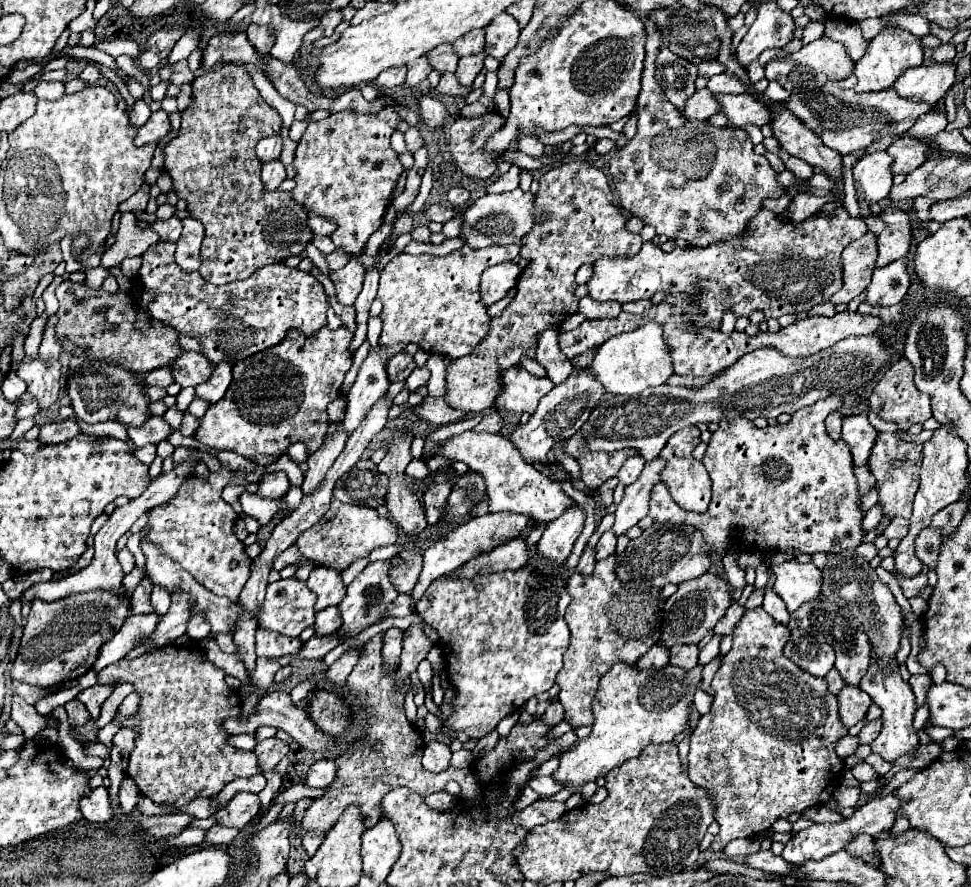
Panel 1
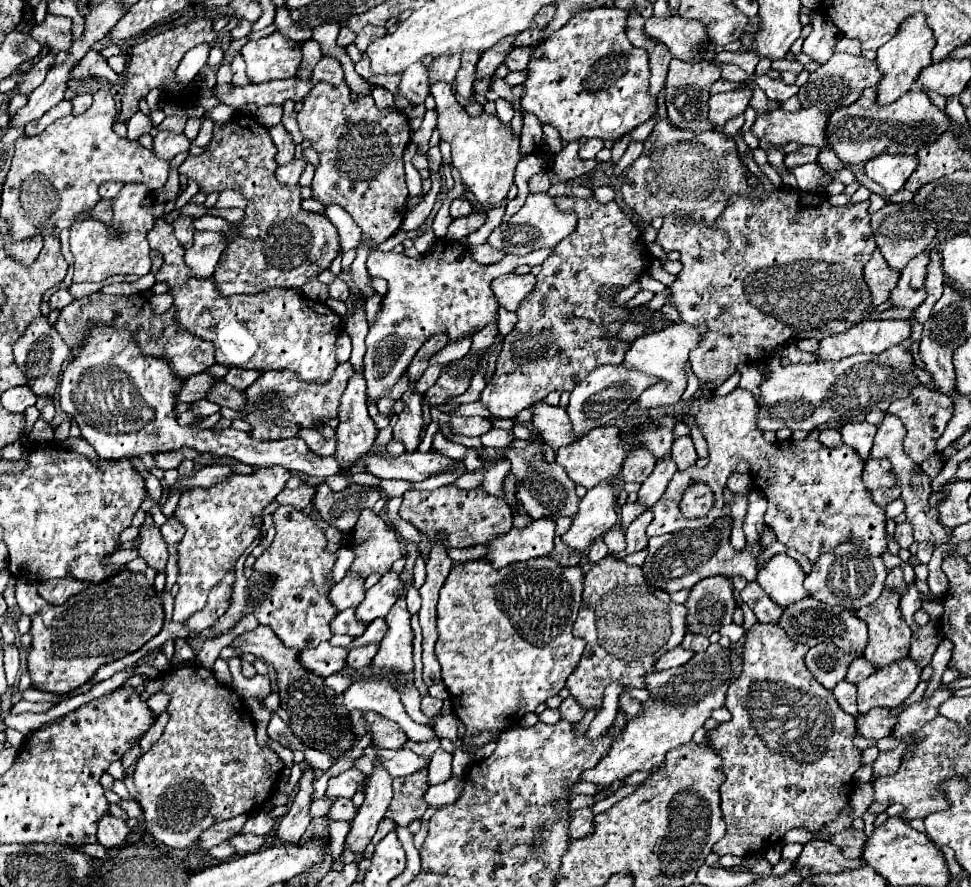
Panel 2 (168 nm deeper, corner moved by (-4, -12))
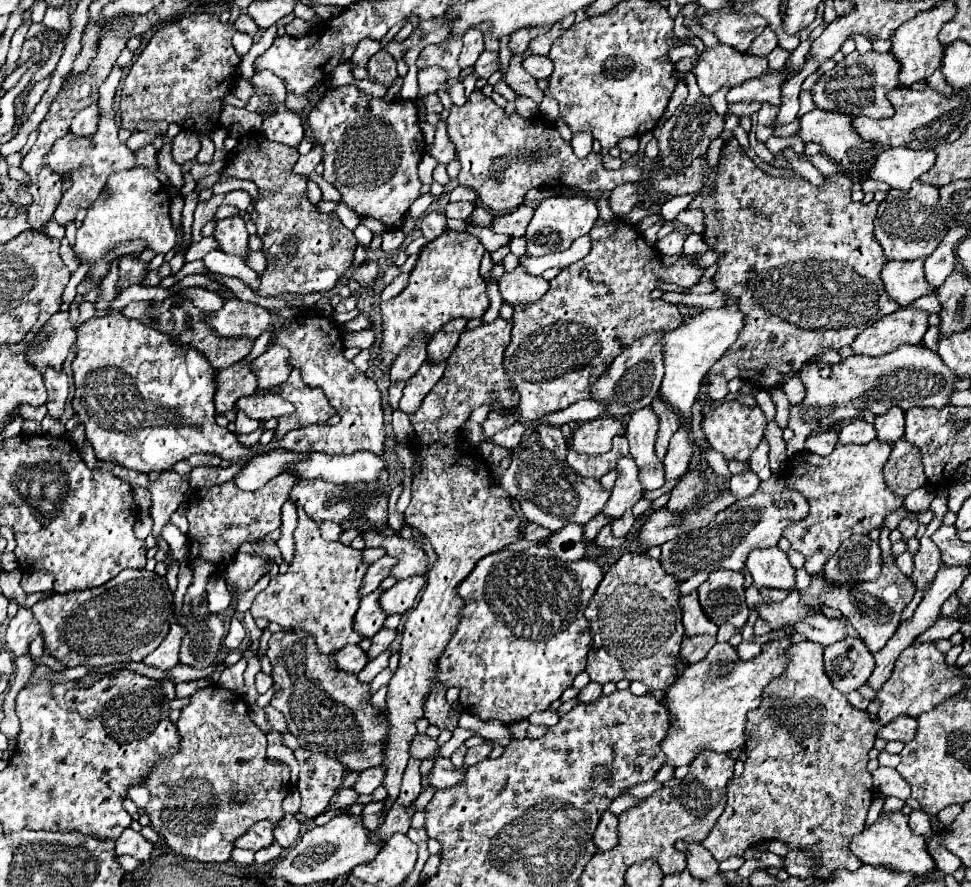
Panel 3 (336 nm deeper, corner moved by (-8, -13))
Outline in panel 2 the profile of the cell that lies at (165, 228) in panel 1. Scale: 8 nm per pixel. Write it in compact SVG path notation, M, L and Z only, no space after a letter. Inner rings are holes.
M180 215L176 221L174 221L174 231L176 231L176 239L180 241L180 245L184 247L184 249L188 249L188 247L192 247L192 237L194 237L194 225L192 225L192 221L194 221L196 217L186 217L186 215Z

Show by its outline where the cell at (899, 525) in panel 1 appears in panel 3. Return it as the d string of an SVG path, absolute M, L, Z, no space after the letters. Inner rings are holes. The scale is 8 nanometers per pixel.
M904 518L898 526L898 530L902 532L902 538L908 540L908 538L914 538L916 536L916 530L918 530L918 520L908 520Z

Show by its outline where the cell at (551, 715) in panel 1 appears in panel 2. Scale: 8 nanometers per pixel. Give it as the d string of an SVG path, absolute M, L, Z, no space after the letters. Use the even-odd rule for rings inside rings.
M566 697L566 699L562 701L562 705L560 705L560 715L562 715L562 719L566 719L566 721L570 721L570 723L578 723L578 721L582 721L582 717L586 715L586 711L584 711L584 707L580 707L580 705L576 703L576 699Z

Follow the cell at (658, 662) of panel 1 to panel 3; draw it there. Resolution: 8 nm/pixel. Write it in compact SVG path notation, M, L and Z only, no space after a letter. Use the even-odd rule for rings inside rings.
M692 636L692 638L684 638L684 642L680 646L680 660L686 666L696 664L698 660L702 660L708 654L708 648L712 648L712 644L716 644L714 636Z

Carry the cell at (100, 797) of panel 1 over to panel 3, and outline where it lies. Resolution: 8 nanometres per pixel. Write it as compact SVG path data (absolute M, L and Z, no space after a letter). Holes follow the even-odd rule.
M126 828L116 840L116 852L134 856L138 860L148 860L152 852L152 844L146 838L142 838L138 832L134 832L132 828Z

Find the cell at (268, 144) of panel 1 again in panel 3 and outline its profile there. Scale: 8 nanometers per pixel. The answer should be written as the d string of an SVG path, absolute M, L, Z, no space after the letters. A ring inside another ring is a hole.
M256 72L252 76L252 84L256 86L256 94L250 98L252 110L264 114L264 122L260 128L264 136L268 136L268 140L272 142L298 148L304 138L302 118L284 108L284 82L272 72Z

